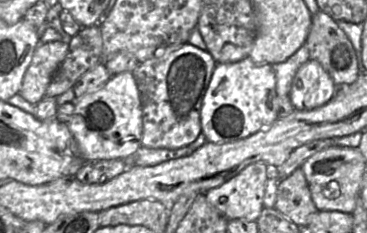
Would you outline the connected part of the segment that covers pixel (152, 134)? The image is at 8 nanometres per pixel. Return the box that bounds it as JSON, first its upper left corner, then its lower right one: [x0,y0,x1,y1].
[132,42,217,149]

